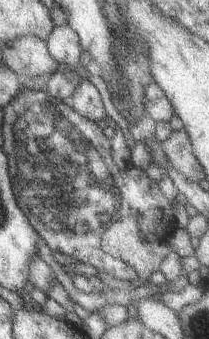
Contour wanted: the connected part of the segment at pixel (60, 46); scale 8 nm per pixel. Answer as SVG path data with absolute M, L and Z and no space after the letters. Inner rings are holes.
M70 25L55 26L45 41L49 55L58 65L74 67L79 64L82 48L77 32Z

